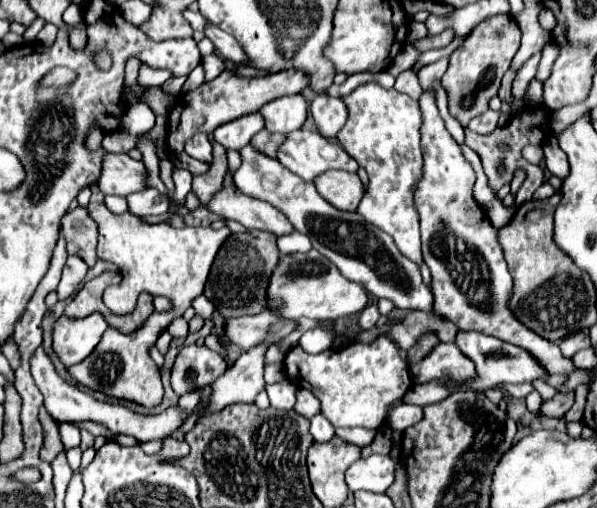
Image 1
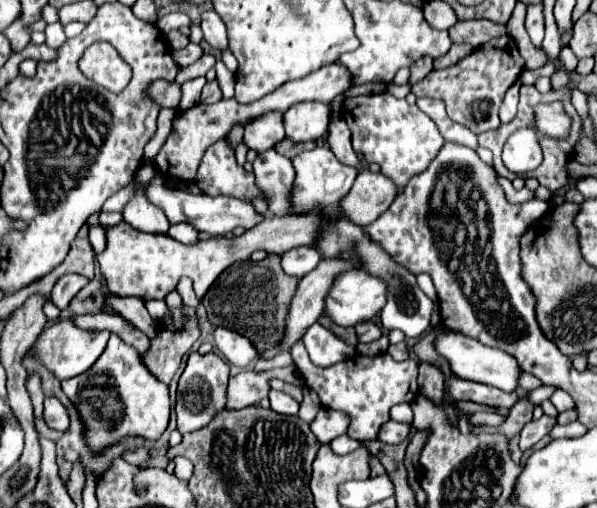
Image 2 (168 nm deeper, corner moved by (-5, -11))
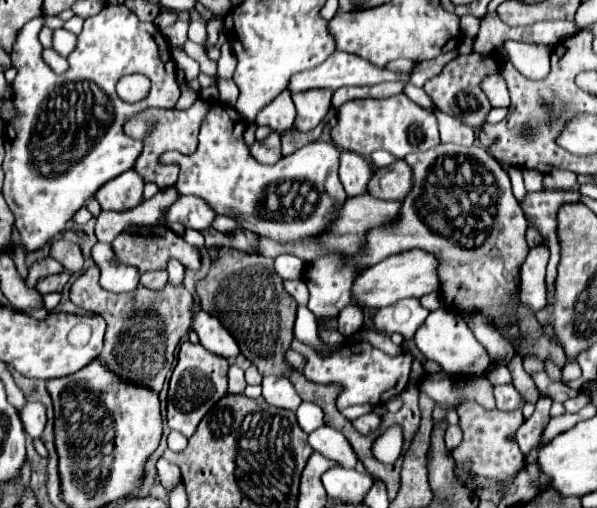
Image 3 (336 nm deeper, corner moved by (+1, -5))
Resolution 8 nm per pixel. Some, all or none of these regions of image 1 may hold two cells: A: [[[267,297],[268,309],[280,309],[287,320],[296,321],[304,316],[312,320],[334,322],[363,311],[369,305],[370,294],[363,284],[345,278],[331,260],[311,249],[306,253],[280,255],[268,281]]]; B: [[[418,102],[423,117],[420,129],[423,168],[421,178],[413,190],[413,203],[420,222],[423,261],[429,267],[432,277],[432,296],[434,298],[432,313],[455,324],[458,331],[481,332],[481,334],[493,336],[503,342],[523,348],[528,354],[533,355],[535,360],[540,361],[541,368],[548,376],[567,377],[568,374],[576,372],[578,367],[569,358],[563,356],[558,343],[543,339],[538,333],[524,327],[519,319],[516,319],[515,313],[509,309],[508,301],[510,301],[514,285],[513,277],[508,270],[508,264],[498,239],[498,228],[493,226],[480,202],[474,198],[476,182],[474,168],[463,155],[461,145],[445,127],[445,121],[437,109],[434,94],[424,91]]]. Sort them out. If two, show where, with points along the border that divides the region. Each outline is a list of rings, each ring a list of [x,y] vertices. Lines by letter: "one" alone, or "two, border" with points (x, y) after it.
A: one
B: one

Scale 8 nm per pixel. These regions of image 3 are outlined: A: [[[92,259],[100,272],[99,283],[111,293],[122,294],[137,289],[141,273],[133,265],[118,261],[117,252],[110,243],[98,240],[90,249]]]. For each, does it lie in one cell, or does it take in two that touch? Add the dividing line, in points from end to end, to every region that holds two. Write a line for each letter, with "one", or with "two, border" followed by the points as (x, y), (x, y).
A: one

